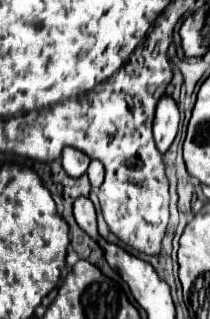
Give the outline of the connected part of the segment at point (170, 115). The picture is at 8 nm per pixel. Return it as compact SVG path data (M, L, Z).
M164 96L156 106L156 118L154 118L154 140L160 154L164 154L174 142L178 134L178 124L180 124L178 106L172 98Z

